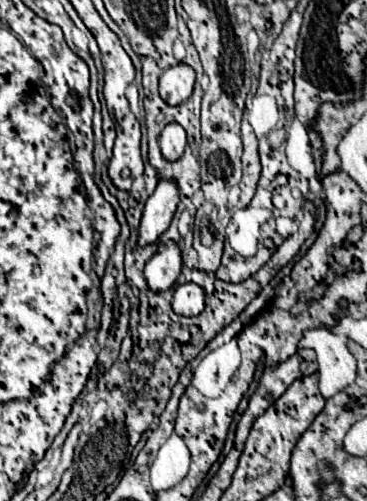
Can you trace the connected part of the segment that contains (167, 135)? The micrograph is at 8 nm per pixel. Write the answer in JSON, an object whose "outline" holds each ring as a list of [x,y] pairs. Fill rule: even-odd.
{"outline":[[[167,123],[159,135],[159,145],[161,145],[161,153],[165,159],[169,159],[169,161],[179,159],[187,145],[185,129],[179,123]]]}

